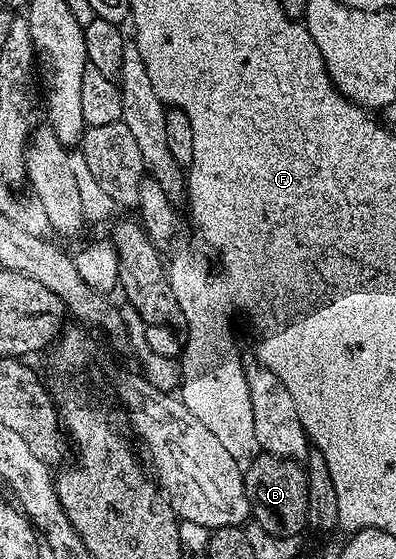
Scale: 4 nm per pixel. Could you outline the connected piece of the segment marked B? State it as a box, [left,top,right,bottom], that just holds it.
[243,455,309,537]

